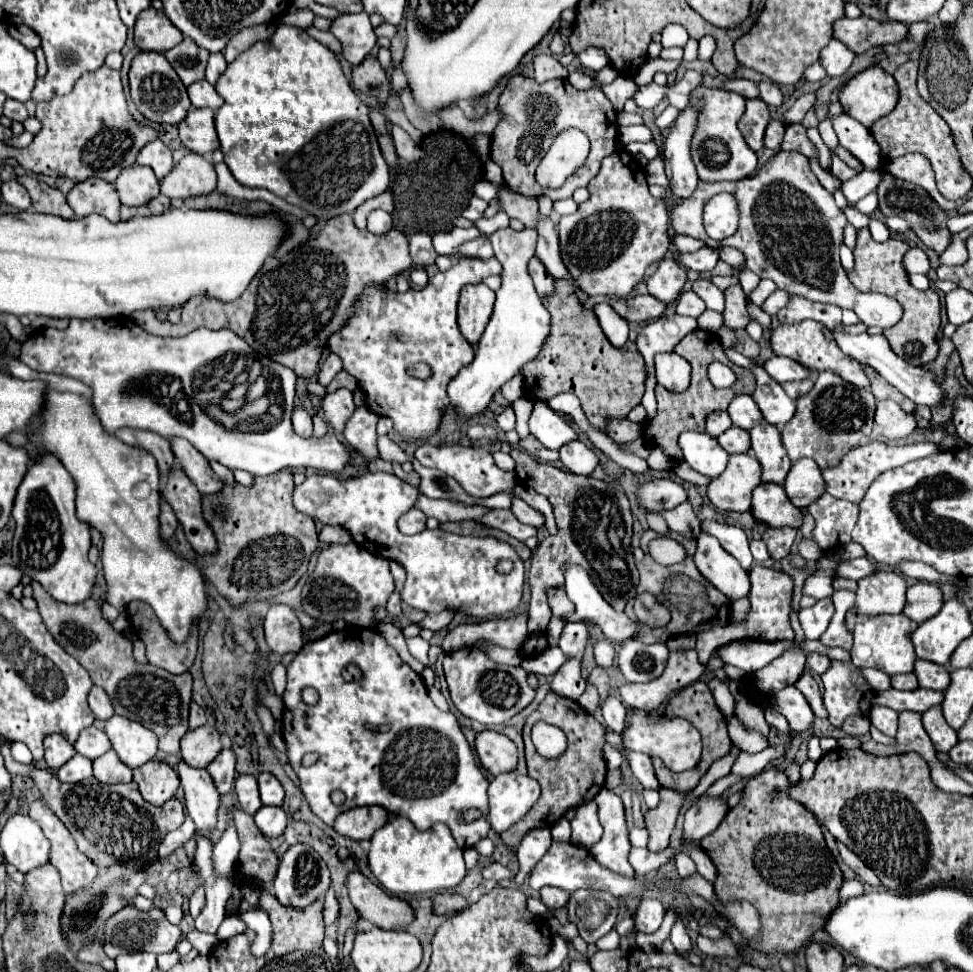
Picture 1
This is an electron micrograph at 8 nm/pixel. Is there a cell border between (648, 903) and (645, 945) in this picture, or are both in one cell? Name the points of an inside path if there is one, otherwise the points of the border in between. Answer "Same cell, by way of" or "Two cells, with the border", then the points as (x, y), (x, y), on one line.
Two cells, with the border (638, 932), (642, 932), (644, 934), (655, 933), (661, 927), (664, 917), (666, 916), (666, 912)

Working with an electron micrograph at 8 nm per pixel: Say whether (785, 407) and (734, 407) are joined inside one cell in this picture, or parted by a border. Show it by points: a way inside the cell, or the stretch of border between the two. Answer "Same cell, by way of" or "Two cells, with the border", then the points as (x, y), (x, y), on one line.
Two cells, with the border (752, 395), (753, 400), (755, 400), (757, 406), (759, 406), (759, 410), (761, 410), (761, 414), (763, 415), (764, 421)

